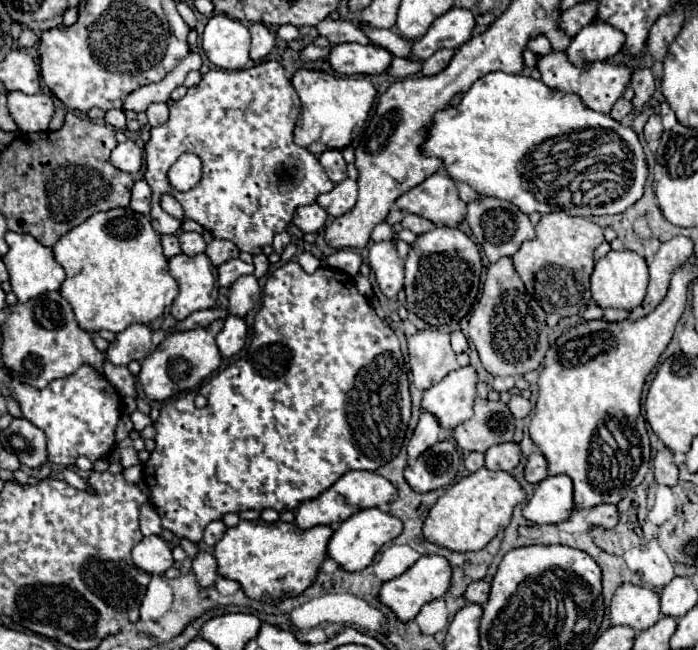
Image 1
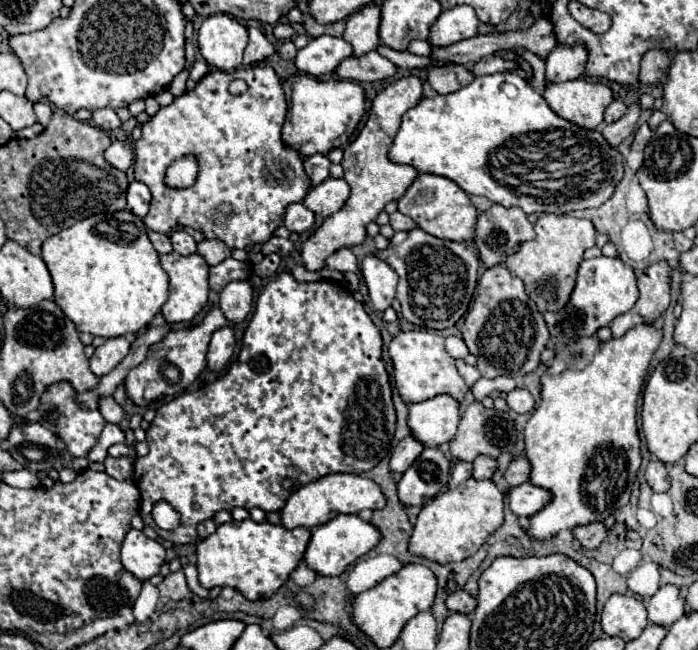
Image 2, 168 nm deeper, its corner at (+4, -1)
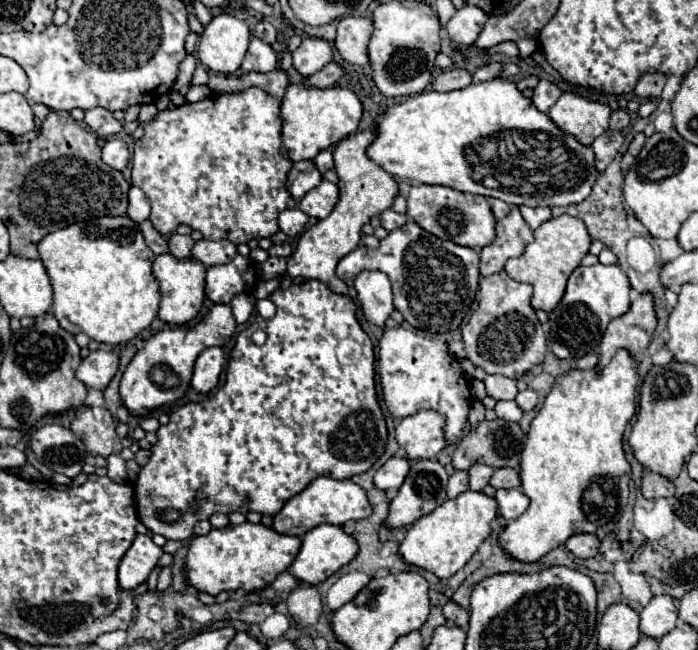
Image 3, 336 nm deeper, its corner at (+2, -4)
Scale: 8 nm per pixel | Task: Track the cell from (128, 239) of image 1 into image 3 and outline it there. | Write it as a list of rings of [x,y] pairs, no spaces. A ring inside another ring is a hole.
[[[127,216],[71,224],[45,236],[37,248],[53,284],[53,314],[67,332],[83,332],[115,346],[135,338],[157,316],[161,292],[151,274],[155,254],[147,248],[139,224]]]

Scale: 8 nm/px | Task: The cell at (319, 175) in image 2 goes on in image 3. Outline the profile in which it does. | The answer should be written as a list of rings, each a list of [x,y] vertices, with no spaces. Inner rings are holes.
[[[311,160],[293,162],[293,168],[287,176],[287,190],[295,198],[295,202],[301,202],[301,198],[311,188],[315,188],[321,180],[323,180],[323,176],[319,174],[319,170],[315,168],[315,164]]]

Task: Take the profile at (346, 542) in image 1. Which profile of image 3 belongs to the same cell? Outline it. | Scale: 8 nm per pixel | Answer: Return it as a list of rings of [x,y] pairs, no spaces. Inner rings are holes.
[[[319,524],[317,528],[309,530],[303,540],[301,540],[301,550],[297,554],[297,558],[293,560],[293,564],[289,566],[289,572],[305,584],[319,584],[325,578],[329,578],[331,574],[335,574],[341,566],[349,564],[353,560],[353,556],[357,554],[357,544],[355,538],[345,534],[341,526],[333,526],[333,524]]]

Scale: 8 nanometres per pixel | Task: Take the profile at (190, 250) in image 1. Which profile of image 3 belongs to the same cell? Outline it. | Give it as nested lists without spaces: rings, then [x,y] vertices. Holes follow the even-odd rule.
[[[171,234],[169,236],[169,252],[175,258],[189,258],[193,244],[195,242],[191,236],[185,236],[185,234]]]

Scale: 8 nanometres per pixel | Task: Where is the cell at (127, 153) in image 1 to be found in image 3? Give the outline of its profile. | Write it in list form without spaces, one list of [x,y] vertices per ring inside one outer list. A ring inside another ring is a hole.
[[[117,138],[107,140],[101,154],[103,154],[101,156],[103,162],[115,170],[123,170],[129,164],[129,150],[127,150],[127,144],[123,140],[117,140]]]

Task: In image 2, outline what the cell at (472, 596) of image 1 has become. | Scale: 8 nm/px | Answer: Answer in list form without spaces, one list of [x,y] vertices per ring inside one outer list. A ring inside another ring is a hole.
[[[455,591],[449,595],[447,599],[447,607],[451,611],[457,611],[457,613],[465,613],[465,615],[471,615],[475,611],[475,605],[477,605],[477,599],[473,595],[469,595],[467,591]]]

